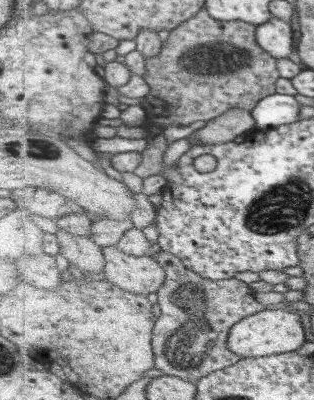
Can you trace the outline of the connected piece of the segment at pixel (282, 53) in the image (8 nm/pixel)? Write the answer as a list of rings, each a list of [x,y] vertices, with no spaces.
[[[272,16],[270,21],[257,26],[258,43],[278,60],[288,59],[292,55],[294,31],[290,22]]]

